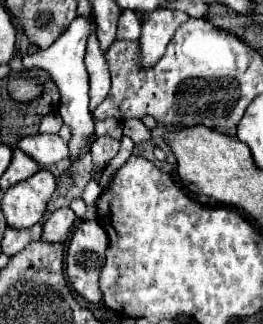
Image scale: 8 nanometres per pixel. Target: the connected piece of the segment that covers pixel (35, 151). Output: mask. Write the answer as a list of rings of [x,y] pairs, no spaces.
[[[36,134],[26,136],[18,142],[18,148],[36,158],[40,166],[52,166],[58,160],[64,160],[70,156],[68,142],[62,140],[58,134]]]

